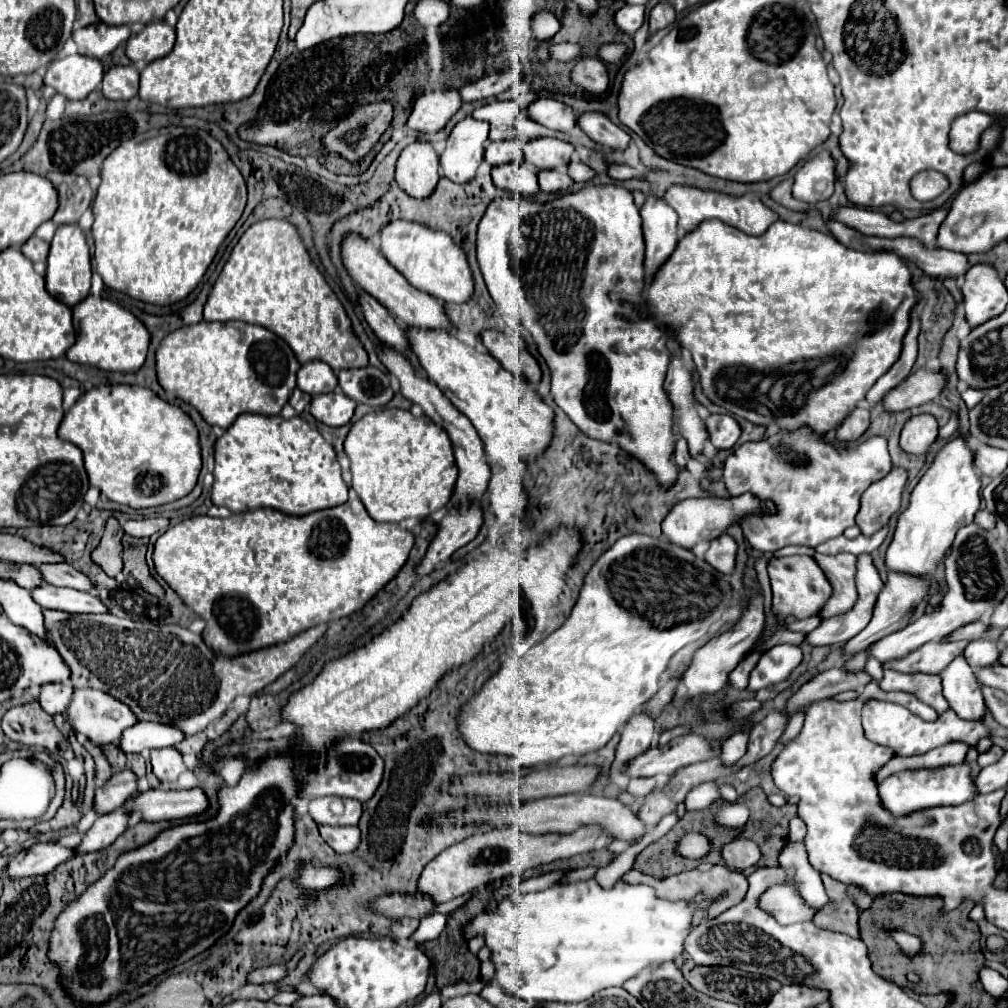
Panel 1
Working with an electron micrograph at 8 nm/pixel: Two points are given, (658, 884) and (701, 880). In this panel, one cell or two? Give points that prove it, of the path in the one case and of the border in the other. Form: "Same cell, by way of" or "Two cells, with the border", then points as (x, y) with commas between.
Same cell, by way of (679, 887)

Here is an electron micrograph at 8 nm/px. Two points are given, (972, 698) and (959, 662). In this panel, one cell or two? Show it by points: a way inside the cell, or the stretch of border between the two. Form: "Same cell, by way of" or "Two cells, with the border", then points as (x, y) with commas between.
Same cell, by way of (970, 698)

